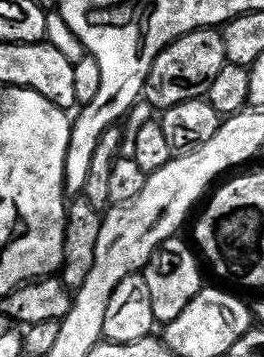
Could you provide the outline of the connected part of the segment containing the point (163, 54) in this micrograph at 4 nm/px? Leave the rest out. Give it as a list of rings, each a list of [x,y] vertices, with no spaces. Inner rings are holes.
[[[218,29],[194,30],[177,40],[173,40],[153,60],[153,68],[143,89],[143,98],[159,112],[173,108],[177,104],[198,102],[206,99],[209,88],[228,65],[225,56],[225,40]]]

